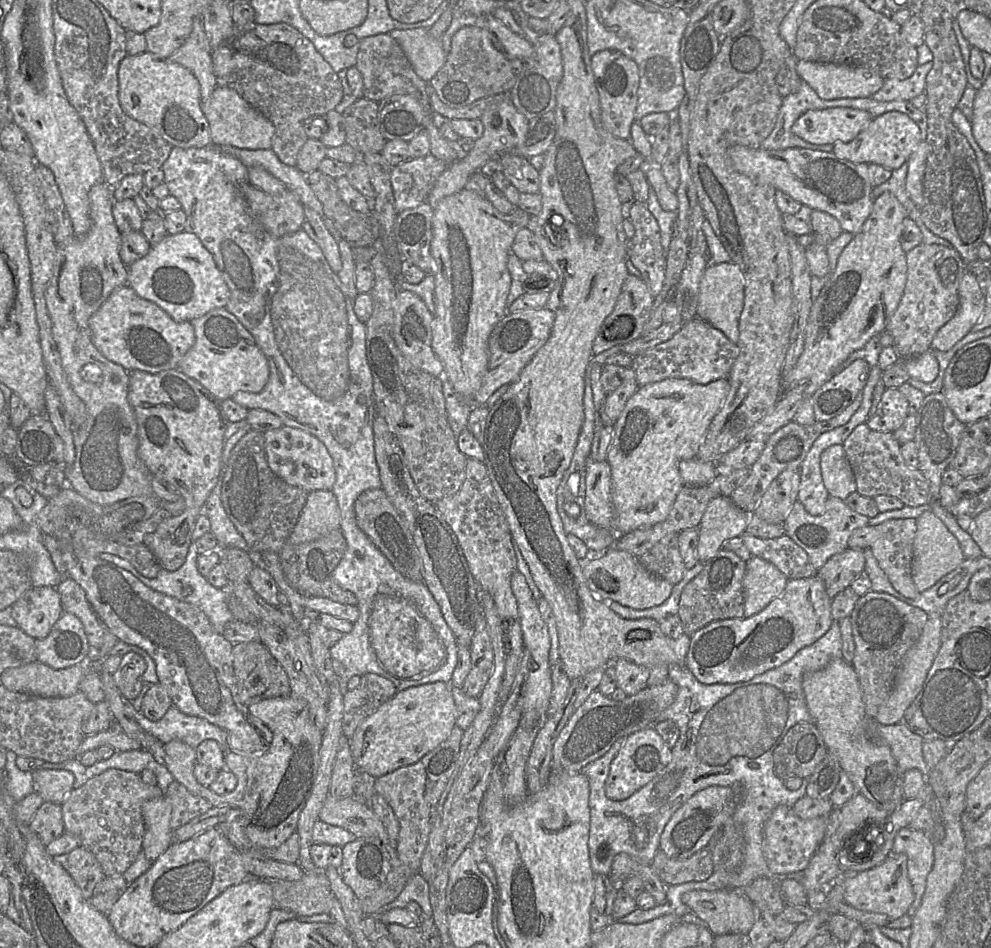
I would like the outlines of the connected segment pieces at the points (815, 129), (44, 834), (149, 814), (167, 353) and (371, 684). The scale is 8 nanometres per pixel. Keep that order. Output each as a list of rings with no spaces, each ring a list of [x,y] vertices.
[[[834,107],[808,110],[792,125],[792,132],[812,144],[849,142],[872,120],[865,110]]]
[[[45,801],[28,826],[45,846],[48,845],[65,833],[61,805]]]
[[[165,797],[146,801],[142,805],[144,819],[142,850],[151,863],[154,863],[173,843],[171,813],[171,805]]]
[[[128,284],[116,289],[89,319],[91,339],[99,352],[127,372],[134,370],[156,374],[178,369],[184,355],[195,343],[195,330],[190,322],[176,322],[155,303],[141,298]]]
[[[373,673],[362,675],[358,687],[343,695],[343,735],[350,739],[356,728],[396,693],[394,683],[387,678]]]

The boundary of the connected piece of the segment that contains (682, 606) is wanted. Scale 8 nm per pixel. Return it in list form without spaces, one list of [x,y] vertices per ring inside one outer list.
[[[720,549],[704,564],[703,570],[684,587],[680,596],[677,615],[685,634],[691,637],[713,621],[744,617],[743,578],[745,572],[746,562],[728,550]]]

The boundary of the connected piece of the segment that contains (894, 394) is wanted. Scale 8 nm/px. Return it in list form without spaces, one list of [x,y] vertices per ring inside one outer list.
[[[886,388],[876,414],[866,421],[866,425],[877,432],[893,433],[902,426],[908,415],[906,397],[898,388]]]

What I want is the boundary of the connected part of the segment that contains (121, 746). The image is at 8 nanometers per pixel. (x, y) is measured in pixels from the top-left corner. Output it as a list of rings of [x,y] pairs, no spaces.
[[[114,722],[108,731],[92,734],[83,739],[78,748],[78,756],[92,750],[97,750],[102,746],[109,746],[115,752],[125,752],[131,750],[141,750],[139,741],[128,736],[120,726]]]

